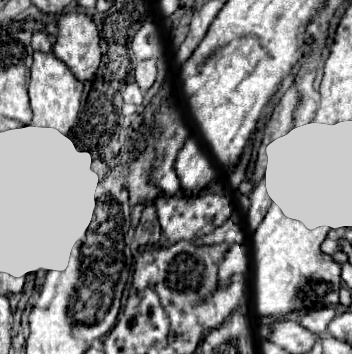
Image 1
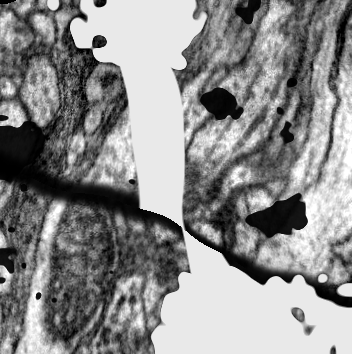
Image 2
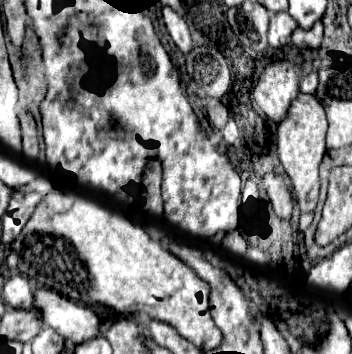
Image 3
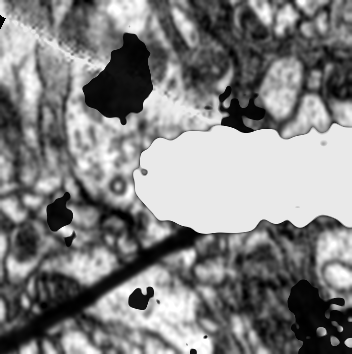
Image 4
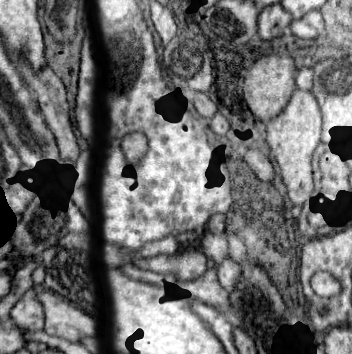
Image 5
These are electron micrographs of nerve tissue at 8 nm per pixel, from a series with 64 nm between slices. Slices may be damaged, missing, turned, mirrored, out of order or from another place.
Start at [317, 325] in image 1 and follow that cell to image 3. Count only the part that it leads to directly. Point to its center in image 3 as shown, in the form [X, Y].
[17, 293]

